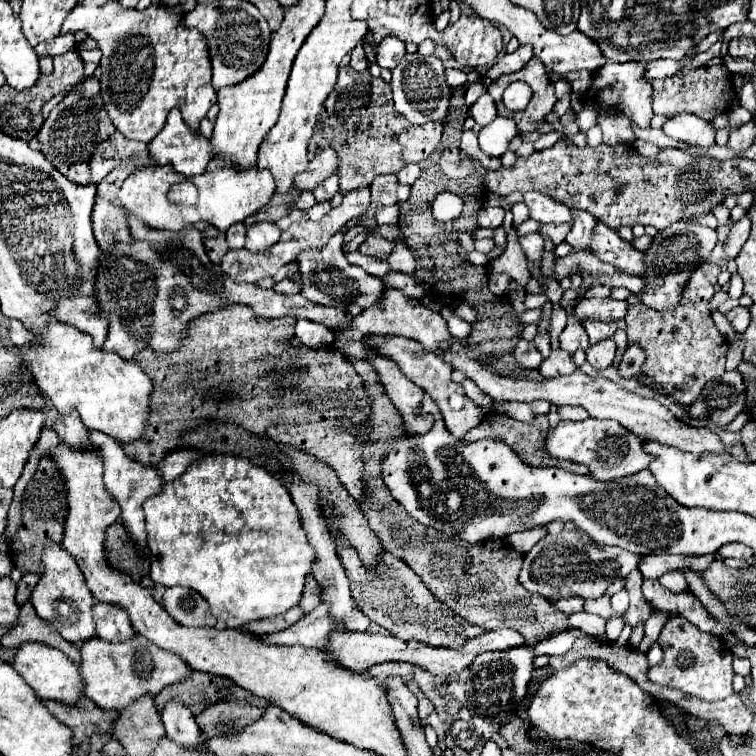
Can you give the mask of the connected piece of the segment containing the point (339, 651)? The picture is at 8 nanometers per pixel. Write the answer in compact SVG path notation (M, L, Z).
M498 628L498 630L490 630L490 632L484 632L482 636L474 638L474 640L468 640L460 650L450 650L450 648L432 648L432 646L426 646L422 642L416 642L416 640L400 640L392 634L384 636L384 634L370 634L370 632L340 632L340 636L332 636L332 640L328 640L328 648L322 648L328 658L332 662L338 662L340 666L352 670L352 672L362 672L366 670L368 666L372 664L382 664L382 662L410 662L434 676L452 676L452 674L458 674L462 672L464 668L468 668L472 664L472 660L482 654L482 652L488 652L488 650L510 650L510 648L518 648L518 646L524 646L526 640L522 634L518 634L516 630L512 628Z

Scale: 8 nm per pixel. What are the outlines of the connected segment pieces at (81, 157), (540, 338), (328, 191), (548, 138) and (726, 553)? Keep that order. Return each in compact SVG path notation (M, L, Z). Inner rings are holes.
M90 76L88 80L72 88L64 96L64 100L48 114L40 132L36 134L36 140L40 142L40 152L46 156L46 160L52 160L62 176L74 180L76 184L88 184L92 176L88 168L88 158L92 158L92 152L98 148L98 144L108 140L114 132L116 128L112 126L102 104L100 82Z
M546 302L542 306L542 316L538 320L538 334L534 338L536 348L540 350L540 354L546 358L550 354L550 336L548 336L548 326L550 326L550 310L552 310L552 302Z
M337 174L328 176L328 180L324 180L316 190L314 197L317 202L328 201L339 191L339 177Z
M552 131L547 134L542 134L534 142L534 150L540 151L552 147L562 137L563 135L557 131Z
M732 542L732 544L726 544L724 548L720 548L718 556L720 558L744 558L744 560L748 560L752 556L752 550L748 546L744 546L744 544Z

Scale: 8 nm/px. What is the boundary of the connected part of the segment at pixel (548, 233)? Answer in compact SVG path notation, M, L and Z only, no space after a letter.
M544 224L538 232L540 232L542 236L546 236L546 238L550 238L554 246L558 246L558 244L564 242L566 234L570 232L570 226L568 226L568 224Z

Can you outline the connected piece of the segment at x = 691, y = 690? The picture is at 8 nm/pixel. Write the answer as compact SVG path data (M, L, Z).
M674 614L670 620L664 624L658 644L664 650L664 660L648 670L648 678L654 684L660 686L672 686L676 690L682 690L686 694L704 698L704 700L724 700L732 690L732 652L726 648L726 644L712 634L706 634L698 630L698 626L690 624L684 616Z

